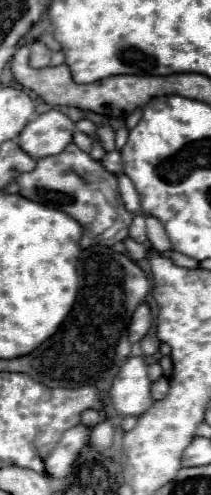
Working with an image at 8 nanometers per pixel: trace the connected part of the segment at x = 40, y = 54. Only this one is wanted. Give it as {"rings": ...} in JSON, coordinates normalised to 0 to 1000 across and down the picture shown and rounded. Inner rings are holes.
{"rings":[[[166,83],[147,91],[147,115],[137,115],[137,131],[194,139],[194,135],[223,135],[232,123],[242,123],[242,111],[251,103],[232,103],[194,83]]]}

